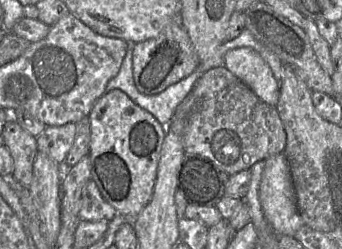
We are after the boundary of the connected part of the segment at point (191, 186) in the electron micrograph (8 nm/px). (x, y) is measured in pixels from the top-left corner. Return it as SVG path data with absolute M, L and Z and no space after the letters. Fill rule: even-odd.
M186 153L179 174L179 187L183 189L188 204L215 206L225 194L229 176L229 174L218 169L208 159Z

